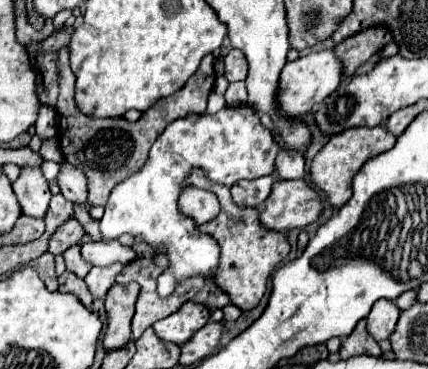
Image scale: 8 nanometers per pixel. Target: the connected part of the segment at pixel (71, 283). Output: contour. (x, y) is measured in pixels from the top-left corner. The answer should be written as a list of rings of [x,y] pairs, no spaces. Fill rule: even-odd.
[[[64,271],[64,273],[58,277],[58,283],[60,283],[60,287],[58,287],[60,293],[72,293],[72,295],[76,295],[78,301],[80,301],[84,307],[90,307],[90,305],[92,305],[92,295],[90,295],[86,283],[84,283],[82,279],[78,279],[74,273]]]

